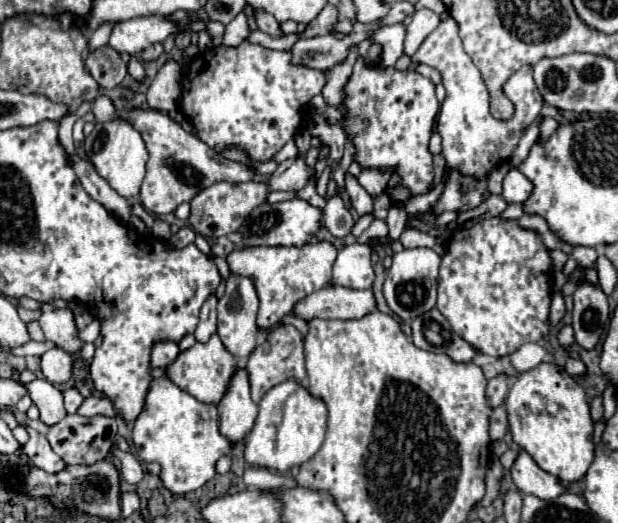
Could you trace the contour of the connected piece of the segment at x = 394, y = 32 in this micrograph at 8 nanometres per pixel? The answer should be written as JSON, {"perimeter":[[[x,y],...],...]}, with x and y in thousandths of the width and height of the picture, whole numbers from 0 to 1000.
{"perimeter":[[[650,44],[612,52],[602,63],[599,78],[608,78],[618,86],[618,128],[634,128],[644,117],[644,109],[654,101],[650,98],[654,71],[657,71],[657,52]]]}

